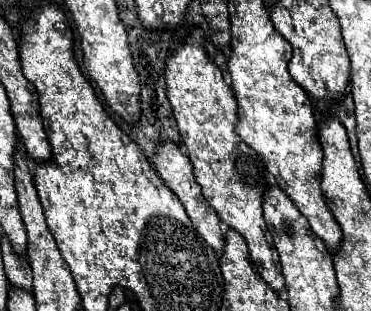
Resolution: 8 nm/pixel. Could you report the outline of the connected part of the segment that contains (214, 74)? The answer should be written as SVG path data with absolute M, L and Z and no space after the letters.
M193 28L185 44L179 46L177 52L167 60L165 78L167 98L173 106L173 116L177 120L183 146L187 148L187 156L193 164L195 180L203 188L203 198L215 208L227 228L239 232L245 238L251 260L255 262L261 278L277 294L281 294L285 290L285 282L279 256L271 242L261 208L265 190L269 190L267 168L259 154L253 152L235 132L239 122L235 94L231 86L225 84L221 70L207 58L203 50L203 32L199 28Z

